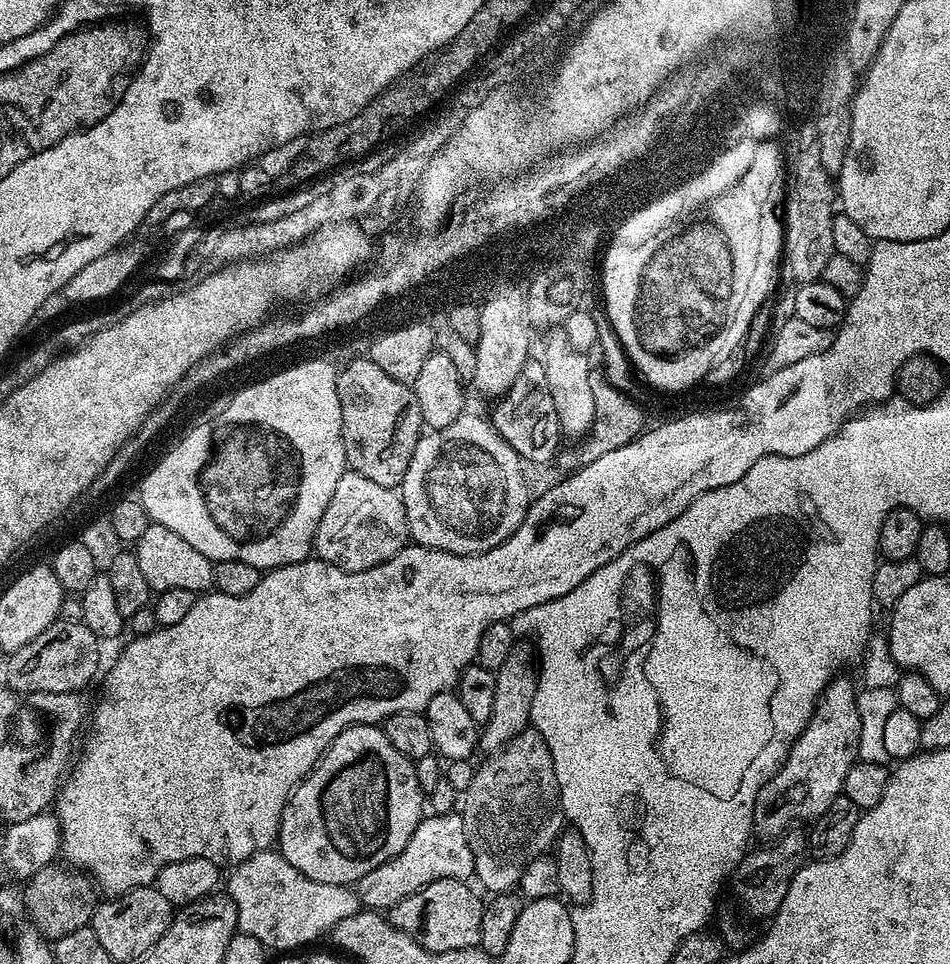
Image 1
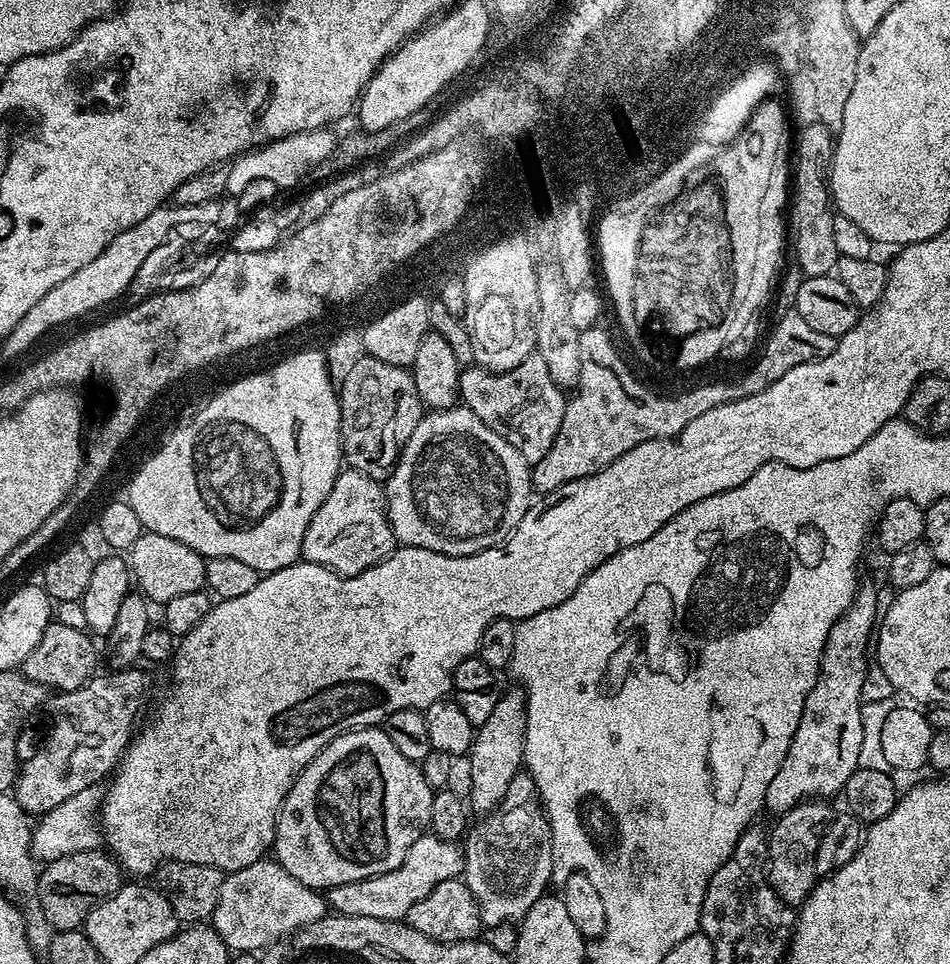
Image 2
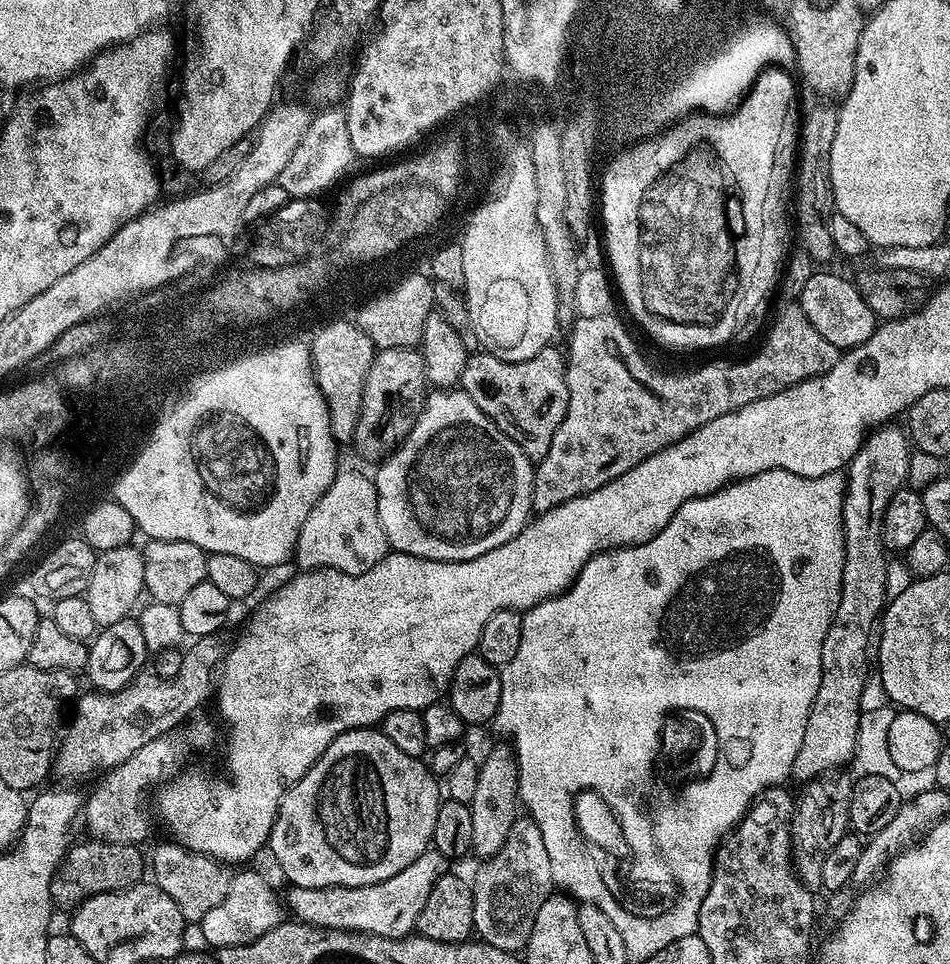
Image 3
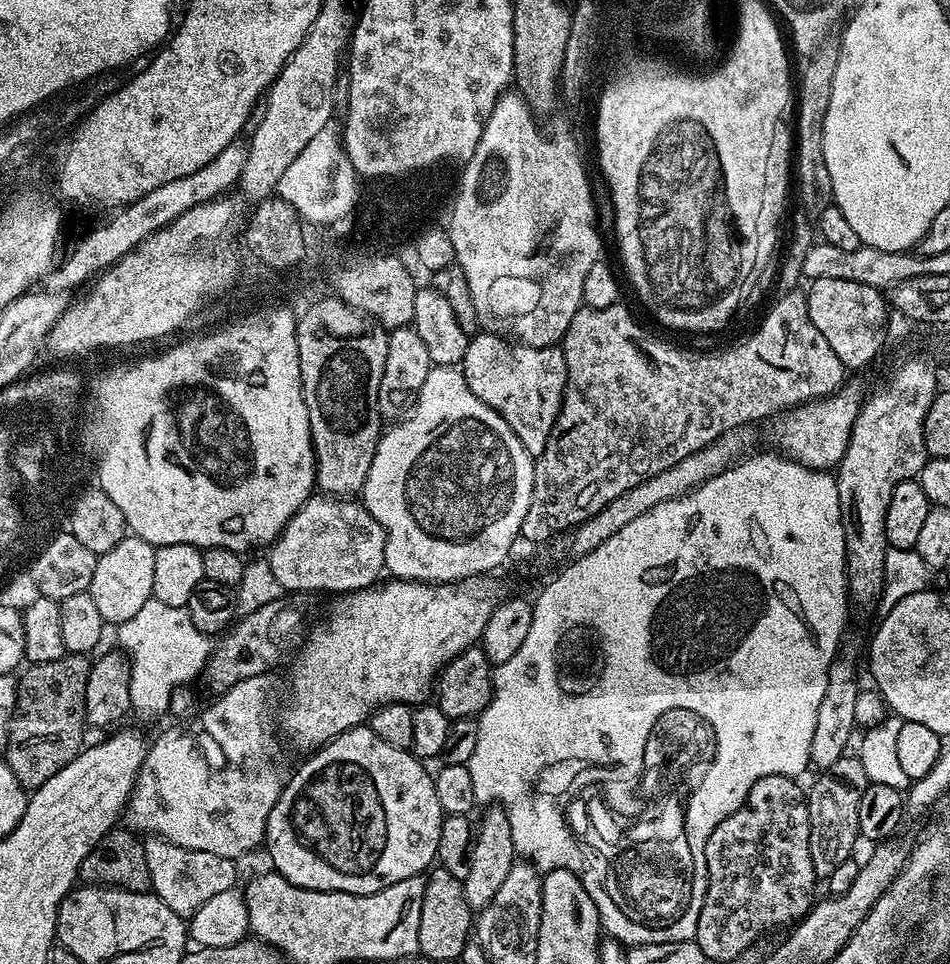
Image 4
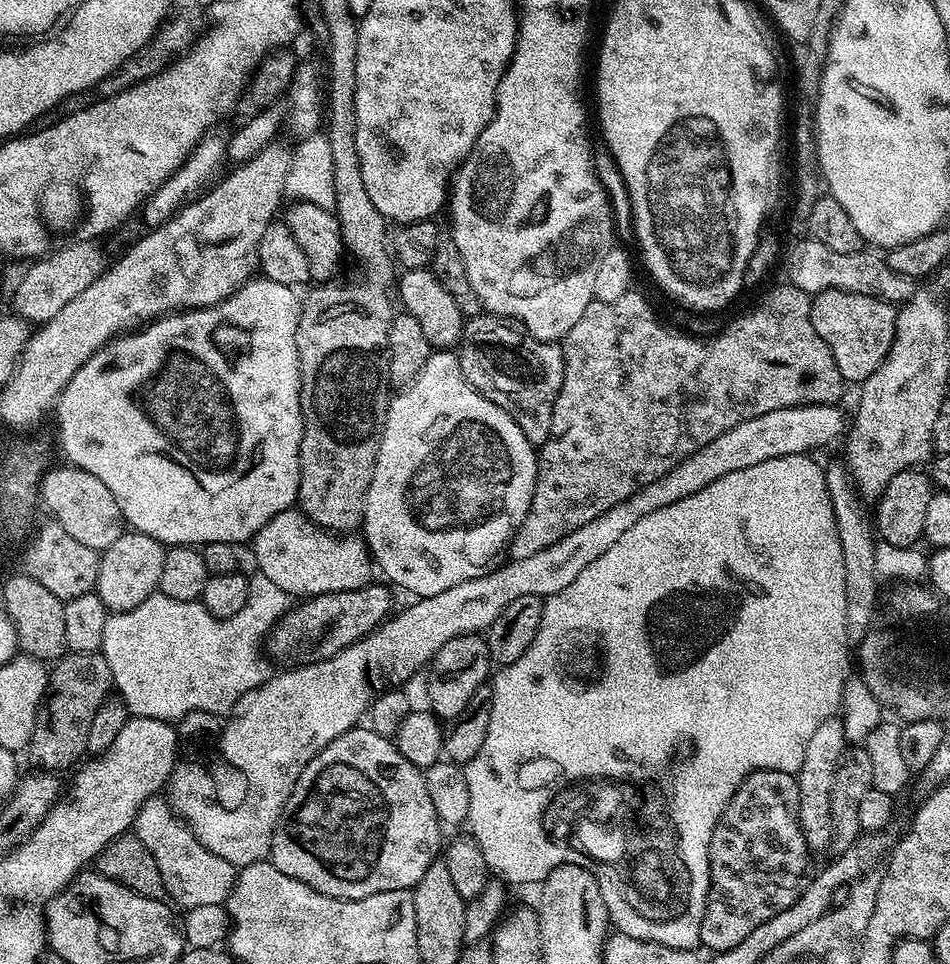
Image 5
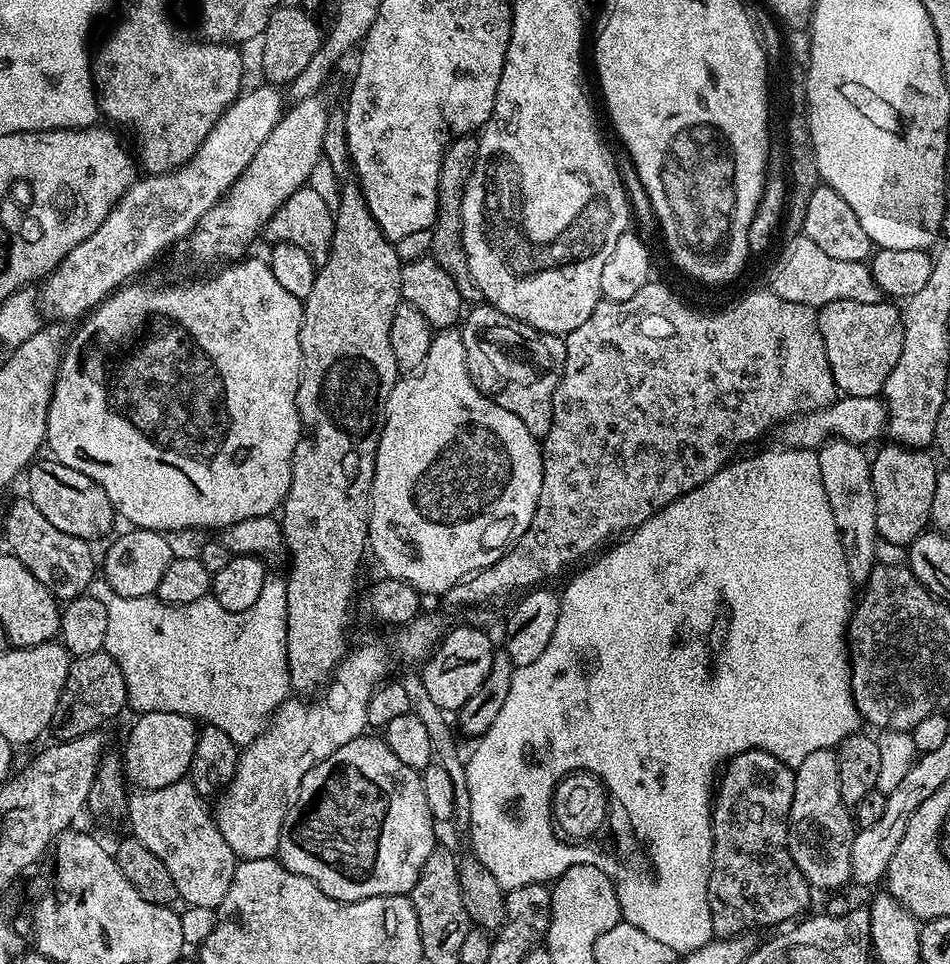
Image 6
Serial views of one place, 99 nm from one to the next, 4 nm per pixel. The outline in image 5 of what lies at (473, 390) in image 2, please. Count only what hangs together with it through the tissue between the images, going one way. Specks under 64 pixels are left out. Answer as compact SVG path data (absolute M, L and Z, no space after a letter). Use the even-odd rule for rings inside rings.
M481 314L465 323L458 355L466 378L483 396L494 402L494 406L502 406L502 410L518 422L524 440L532 446L544 444L550 434L550 418L554 418L554 402L562 390L563 347L525 334L524 327L517 320Z

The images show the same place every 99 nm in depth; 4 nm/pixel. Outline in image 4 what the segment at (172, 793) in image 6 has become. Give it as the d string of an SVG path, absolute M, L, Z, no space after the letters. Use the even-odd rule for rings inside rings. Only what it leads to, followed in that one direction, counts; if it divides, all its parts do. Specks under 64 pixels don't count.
M149 835L144 840L146 850L146 866L150 866L151 891L174 914L190 918L210 898L222 894L222 890L237 887L236 867L233 861L218 858L218 854L210 854L202 850L186 850L182 846L174 846L160 836Z

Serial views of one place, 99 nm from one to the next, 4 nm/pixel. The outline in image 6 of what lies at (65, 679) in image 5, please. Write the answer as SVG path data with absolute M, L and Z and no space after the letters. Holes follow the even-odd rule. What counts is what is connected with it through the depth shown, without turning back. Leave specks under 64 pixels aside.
M95 652L75 657L68 665L66 686L58 698L54 721L55 739L73 740L85 736L87 732L103 729L102 726L107 720L112 720L120 711L125 711L127 703L128 695L122 670L118 670L118 662L114 662L109 652Z

